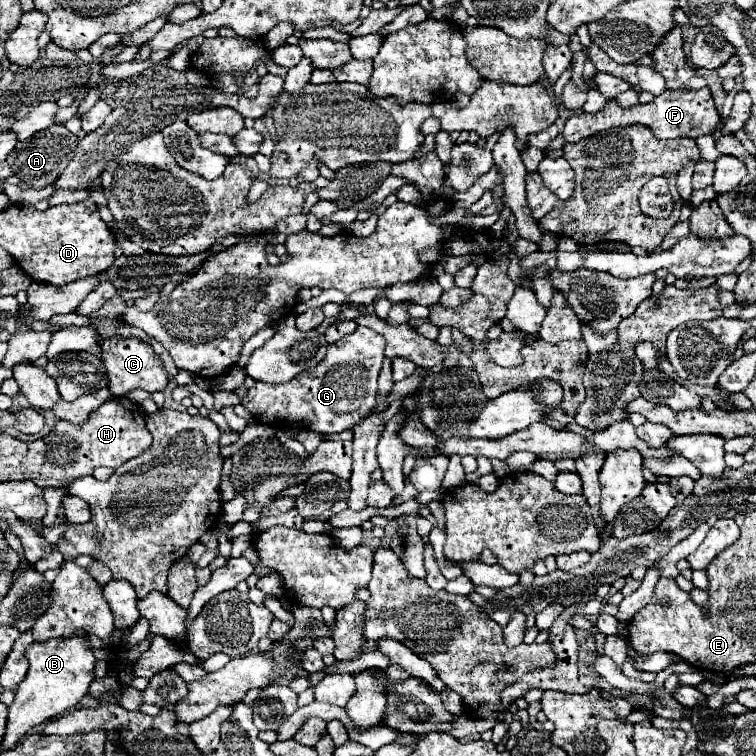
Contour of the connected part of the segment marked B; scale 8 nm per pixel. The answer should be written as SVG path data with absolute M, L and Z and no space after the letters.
M76 633L74 637L58 637L44 643L32 643L28 647L30 669L20 689L16 691L16 699L8 711L8 727L2 741L2 749L16 747L16 743L28 735L36 725L58 717L60 713L74 707L86 693L90 683L94 681L94 665L96 657L92 653L92 645L86 633Z

